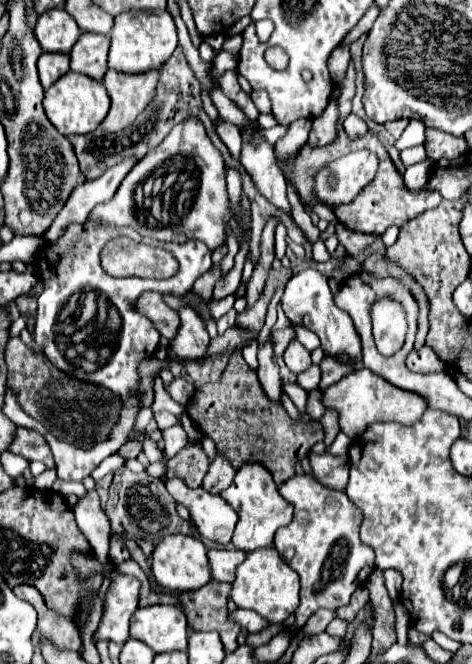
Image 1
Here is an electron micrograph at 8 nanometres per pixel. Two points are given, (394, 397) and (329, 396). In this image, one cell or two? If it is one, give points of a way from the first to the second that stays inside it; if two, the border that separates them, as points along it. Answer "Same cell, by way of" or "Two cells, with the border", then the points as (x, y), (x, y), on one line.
Same cell, by way of (386, 401)

